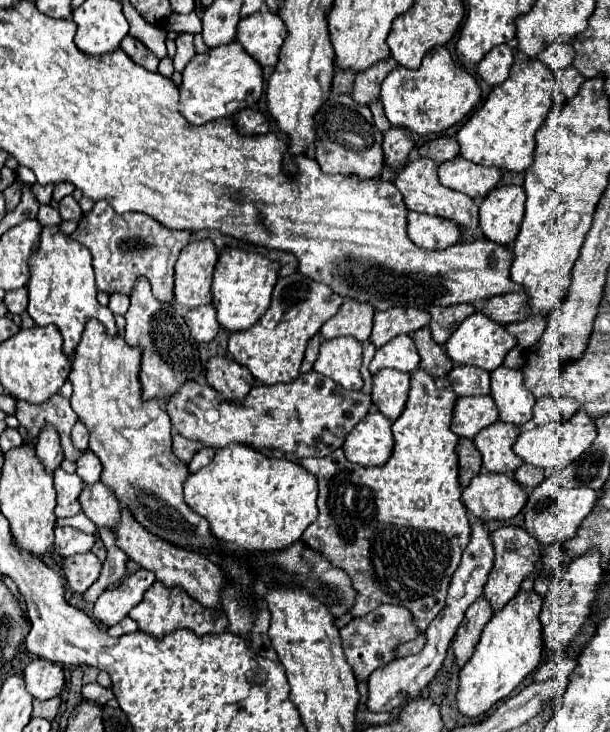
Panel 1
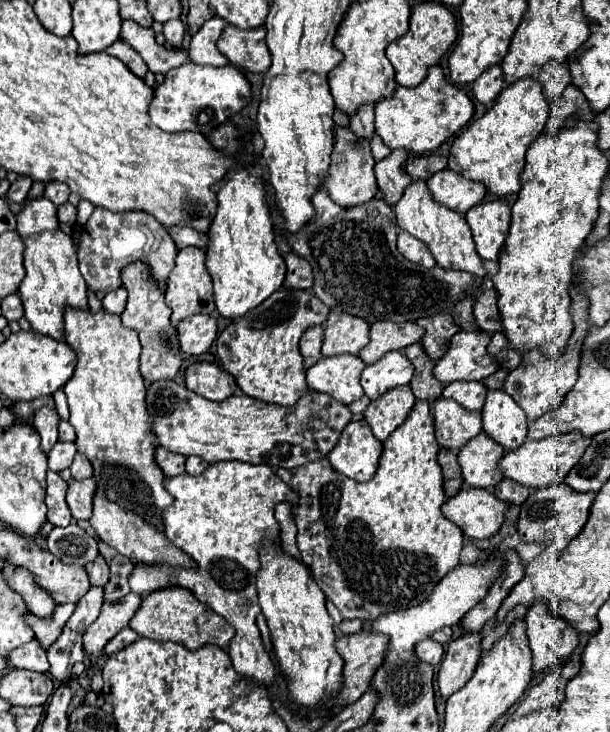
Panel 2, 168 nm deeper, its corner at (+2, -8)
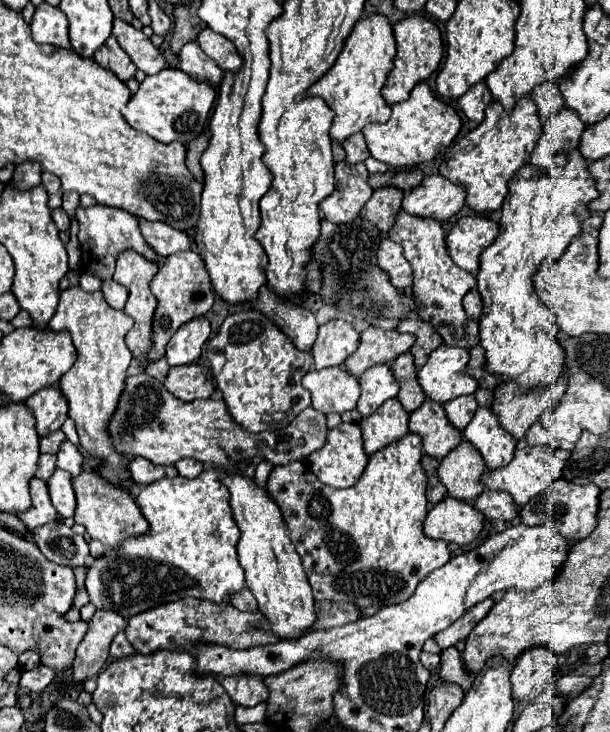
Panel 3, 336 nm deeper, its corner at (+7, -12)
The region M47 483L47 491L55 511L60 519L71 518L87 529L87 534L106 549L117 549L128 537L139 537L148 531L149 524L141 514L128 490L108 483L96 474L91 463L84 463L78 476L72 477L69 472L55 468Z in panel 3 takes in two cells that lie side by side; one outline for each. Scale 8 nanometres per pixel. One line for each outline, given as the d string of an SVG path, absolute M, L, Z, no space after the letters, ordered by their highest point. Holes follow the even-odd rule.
M84 463L80 474L72 477L72 483L77 501L73 520L83 525L87 529L87 534L101 542L106 549L117 549L128 537L139 537L148 531L149 524L130 492L108 483L96 474L91 463Z
M55 468L47 483L47 491L60 519L74 516L77 505L72 476L69 472Z

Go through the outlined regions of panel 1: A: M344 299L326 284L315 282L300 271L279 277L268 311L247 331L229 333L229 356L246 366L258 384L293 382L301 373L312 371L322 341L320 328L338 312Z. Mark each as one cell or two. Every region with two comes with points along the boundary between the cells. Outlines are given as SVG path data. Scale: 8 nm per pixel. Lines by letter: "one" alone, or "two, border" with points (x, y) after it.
A: two, border (318, 334), (316, 333), (305, 345), (304, 355), (299, 367), (301, 372)

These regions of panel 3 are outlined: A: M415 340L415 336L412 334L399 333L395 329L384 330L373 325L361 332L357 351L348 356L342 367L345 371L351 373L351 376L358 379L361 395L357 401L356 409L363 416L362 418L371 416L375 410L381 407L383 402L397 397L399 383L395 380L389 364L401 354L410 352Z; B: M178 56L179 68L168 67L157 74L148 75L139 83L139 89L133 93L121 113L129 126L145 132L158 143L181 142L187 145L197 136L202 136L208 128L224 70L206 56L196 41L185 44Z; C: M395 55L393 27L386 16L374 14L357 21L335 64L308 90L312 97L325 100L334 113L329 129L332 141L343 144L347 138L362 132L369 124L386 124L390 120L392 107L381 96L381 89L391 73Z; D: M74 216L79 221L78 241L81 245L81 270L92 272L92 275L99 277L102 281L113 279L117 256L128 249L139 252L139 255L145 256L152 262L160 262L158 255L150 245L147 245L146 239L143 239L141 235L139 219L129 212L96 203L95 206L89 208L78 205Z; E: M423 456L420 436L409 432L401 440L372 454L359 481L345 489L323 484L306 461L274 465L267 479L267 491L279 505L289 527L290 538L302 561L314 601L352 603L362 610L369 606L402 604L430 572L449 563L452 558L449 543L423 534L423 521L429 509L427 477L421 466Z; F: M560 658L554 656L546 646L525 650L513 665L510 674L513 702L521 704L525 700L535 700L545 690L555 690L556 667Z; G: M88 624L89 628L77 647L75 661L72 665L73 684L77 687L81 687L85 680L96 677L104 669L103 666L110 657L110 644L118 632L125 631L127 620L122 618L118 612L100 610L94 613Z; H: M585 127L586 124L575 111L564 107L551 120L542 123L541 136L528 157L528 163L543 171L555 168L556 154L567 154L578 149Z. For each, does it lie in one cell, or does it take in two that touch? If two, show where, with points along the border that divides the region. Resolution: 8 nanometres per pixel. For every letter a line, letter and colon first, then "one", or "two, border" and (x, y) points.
A: two, border (388, 364), (372, 365), (358, 379)
B: two, border (178, 68), (190, 77), (199, 81), (206, 81), (216, 88)
C: one
D: one
E: one
F: one
G: one
H: one

